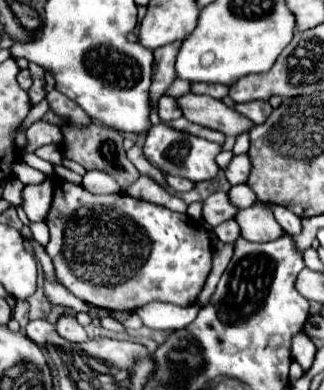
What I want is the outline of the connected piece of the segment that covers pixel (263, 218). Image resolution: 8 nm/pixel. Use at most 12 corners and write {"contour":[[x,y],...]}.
{"contour":[[264,203],[238,211],[240,235],[268,242],[284,234]]}

